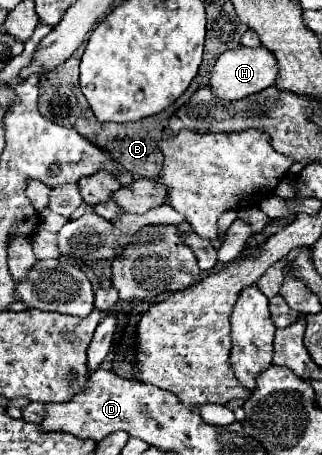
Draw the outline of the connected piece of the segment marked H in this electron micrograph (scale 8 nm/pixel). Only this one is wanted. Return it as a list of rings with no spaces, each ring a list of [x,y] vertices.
[[[238,46],[236,50],[224,52],[216,60],[212,74],[210,74],[210,88],[224,102],[236,102],[236,100],[242,100],[250,94],[256,94],[256,92],[272,86],[276,82],[276,76],[278,76],[278,62],[276,62],[276,56],[268,48],[264,48],[264,46],[260,46],[260,48]]]

